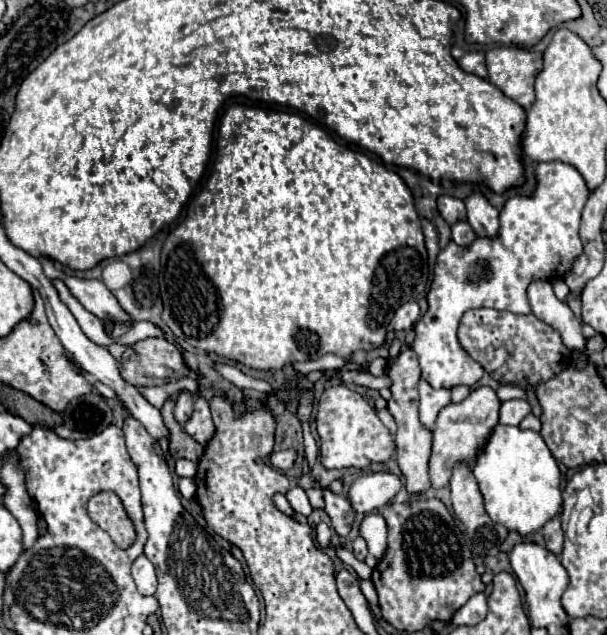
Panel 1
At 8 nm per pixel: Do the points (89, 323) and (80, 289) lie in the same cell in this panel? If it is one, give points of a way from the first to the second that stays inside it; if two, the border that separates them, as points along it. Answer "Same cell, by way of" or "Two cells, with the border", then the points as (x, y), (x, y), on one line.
Two cells, with the border (52, 280), (61, 280), (65, 283), (71, 295), (87, 311), (93, 313), (95, 317), (98, 317), (106, 324)

